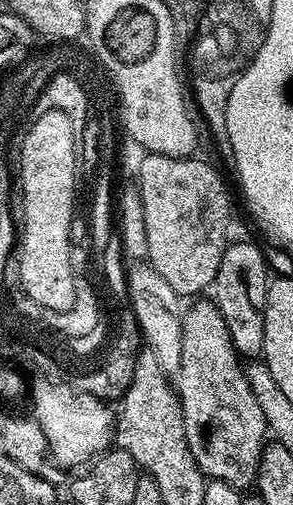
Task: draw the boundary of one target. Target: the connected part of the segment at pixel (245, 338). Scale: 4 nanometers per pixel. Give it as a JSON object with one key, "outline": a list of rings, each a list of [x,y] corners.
{"outline":[[[245,240],[239,241],[238,244],[236,242],[226,244],[223,262],[219,262],[219,270],[211,285],[211,296],[223,314],[223,320],[227,322],[233,345],[237,347],[242,357],[257,358],[265,351],[263,301],[266,291],[264,254],[255,245],[248,244]]]}

